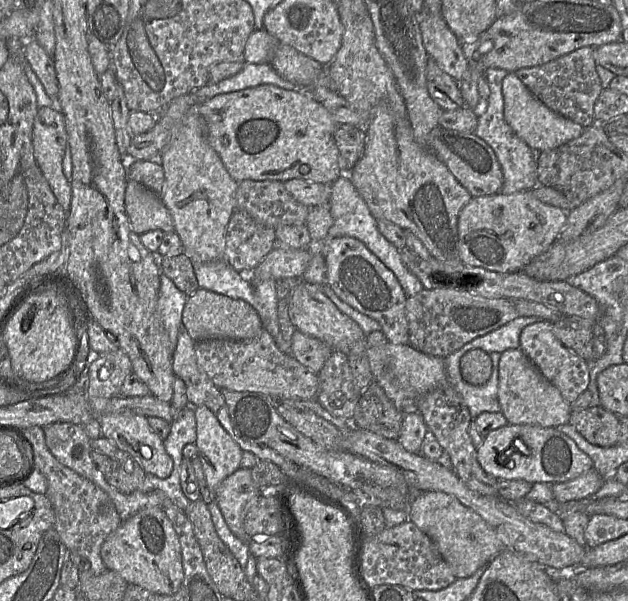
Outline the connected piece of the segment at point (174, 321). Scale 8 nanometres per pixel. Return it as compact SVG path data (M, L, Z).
M165 274L160 276L157 309L168 332L174 351L179 331L182 329L182 313L188 296L180 291Z

